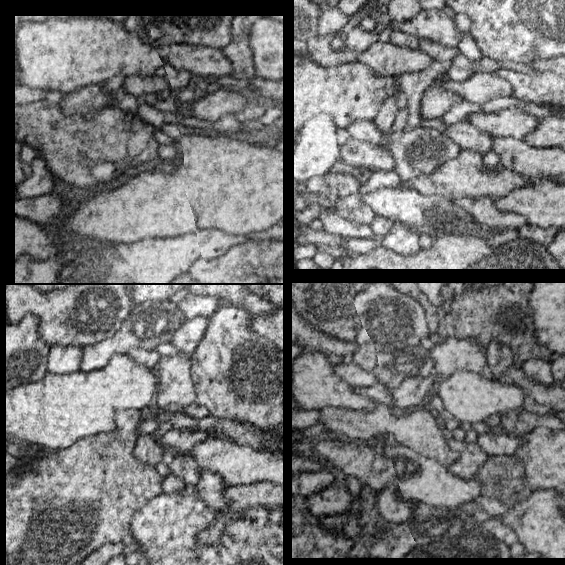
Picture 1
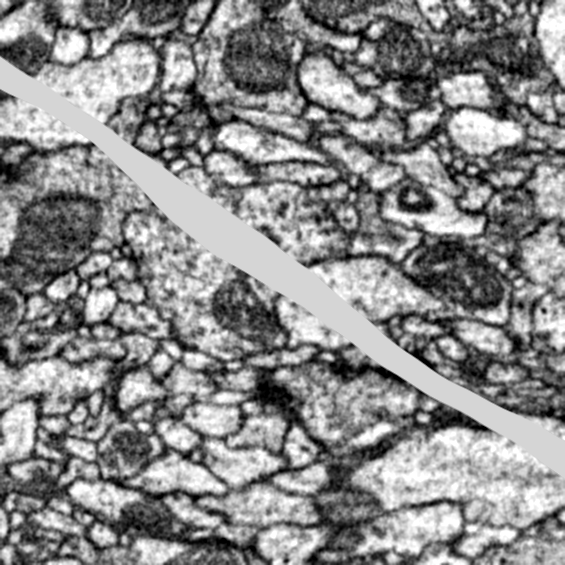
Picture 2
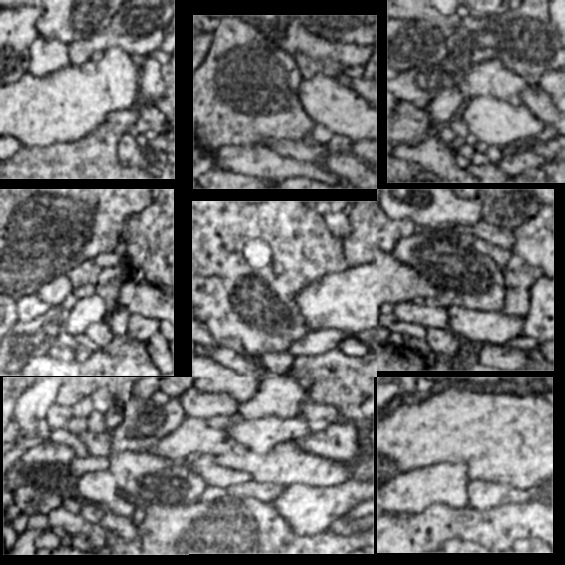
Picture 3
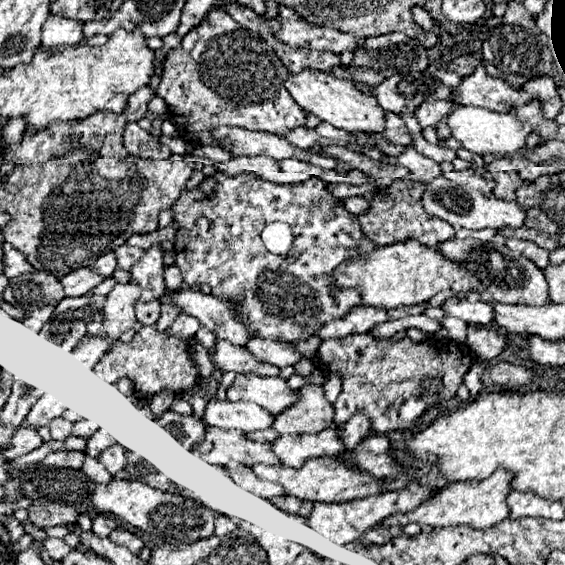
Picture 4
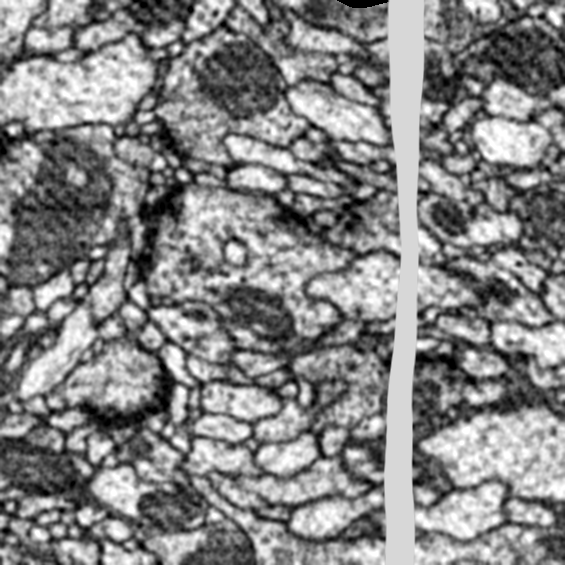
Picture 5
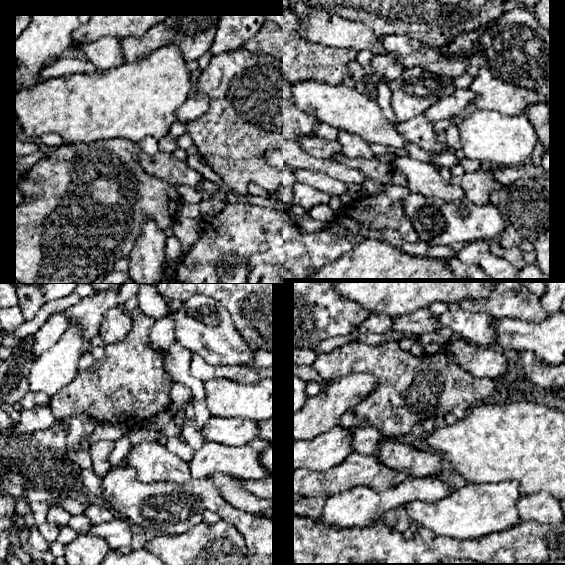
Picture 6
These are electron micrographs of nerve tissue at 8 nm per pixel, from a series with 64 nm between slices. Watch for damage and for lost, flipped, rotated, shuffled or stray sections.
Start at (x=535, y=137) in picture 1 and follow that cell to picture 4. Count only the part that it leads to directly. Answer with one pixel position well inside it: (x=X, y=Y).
(x=313, y=415)

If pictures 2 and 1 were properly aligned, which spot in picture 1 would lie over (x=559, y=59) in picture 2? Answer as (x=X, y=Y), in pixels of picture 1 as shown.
(x=561, y=323)

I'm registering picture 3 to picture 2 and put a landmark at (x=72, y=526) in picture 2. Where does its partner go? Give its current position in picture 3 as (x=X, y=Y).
(x=78, y=520)

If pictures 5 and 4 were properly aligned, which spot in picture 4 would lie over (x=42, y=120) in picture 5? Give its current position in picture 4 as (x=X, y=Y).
(x=52, y=106)

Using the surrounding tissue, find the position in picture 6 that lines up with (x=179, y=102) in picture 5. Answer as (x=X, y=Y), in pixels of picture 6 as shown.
(x=206, y=117)

